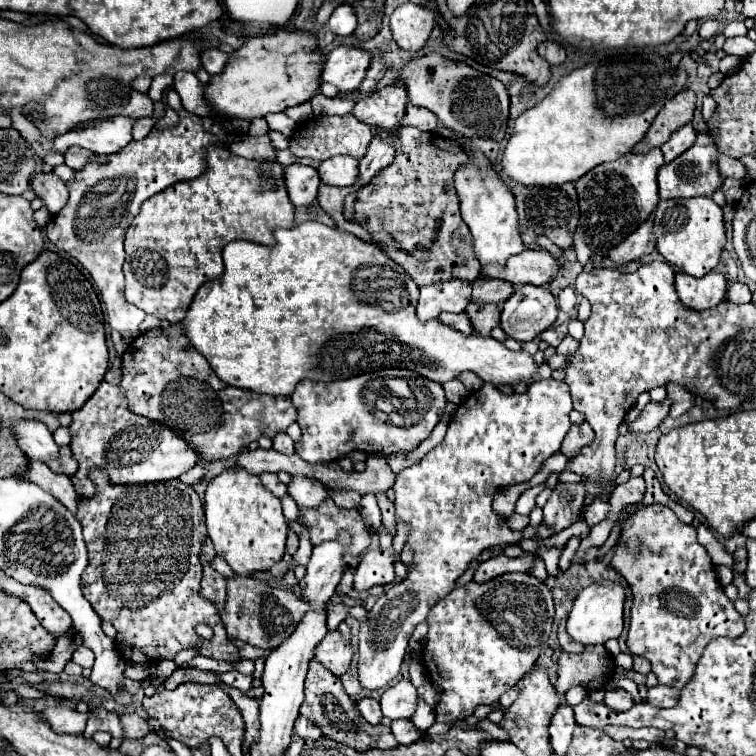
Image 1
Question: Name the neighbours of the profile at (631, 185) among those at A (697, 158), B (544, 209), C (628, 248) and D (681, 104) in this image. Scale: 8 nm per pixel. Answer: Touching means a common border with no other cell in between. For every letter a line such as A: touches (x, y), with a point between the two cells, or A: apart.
A: touches (657, 181)
B: touches (579, 214)
C: touches (630, 233)
D: touches (646, 152)

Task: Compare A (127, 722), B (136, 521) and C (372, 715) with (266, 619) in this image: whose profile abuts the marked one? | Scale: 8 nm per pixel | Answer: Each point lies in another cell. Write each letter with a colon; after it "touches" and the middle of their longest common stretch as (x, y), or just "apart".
A: apart
B: touches (223, 626)
C: apart

